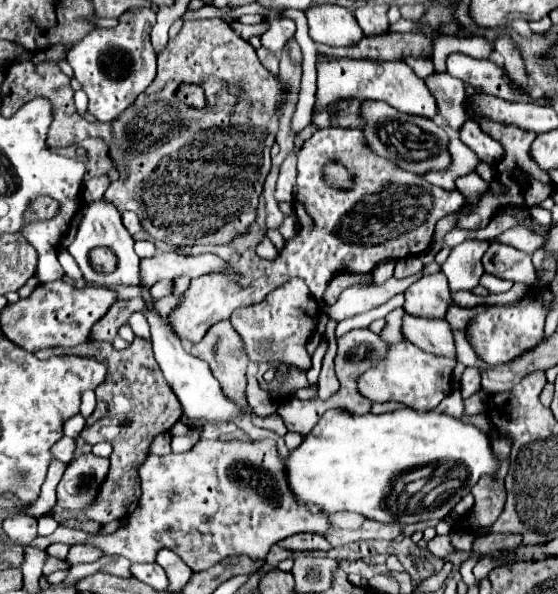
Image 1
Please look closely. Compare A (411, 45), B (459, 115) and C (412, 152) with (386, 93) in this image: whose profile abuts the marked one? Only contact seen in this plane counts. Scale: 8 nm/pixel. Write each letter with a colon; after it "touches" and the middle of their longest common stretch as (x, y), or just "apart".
A: touches (359, 58)
B: touches (432, 95)
C: touches (398, 109)

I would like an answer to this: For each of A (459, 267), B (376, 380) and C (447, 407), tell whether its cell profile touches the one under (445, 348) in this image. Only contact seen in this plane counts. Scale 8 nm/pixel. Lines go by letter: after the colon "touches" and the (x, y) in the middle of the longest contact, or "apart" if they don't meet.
A: apart
B: touches (430, 353)
C: apart

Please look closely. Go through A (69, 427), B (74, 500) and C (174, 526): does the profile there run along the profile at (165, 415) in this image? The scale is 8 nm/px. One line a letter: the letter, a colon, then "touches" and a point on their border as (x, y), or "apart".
A: touches (82, 428)
B: touches (98, 486)
C: touches (140, 486)

